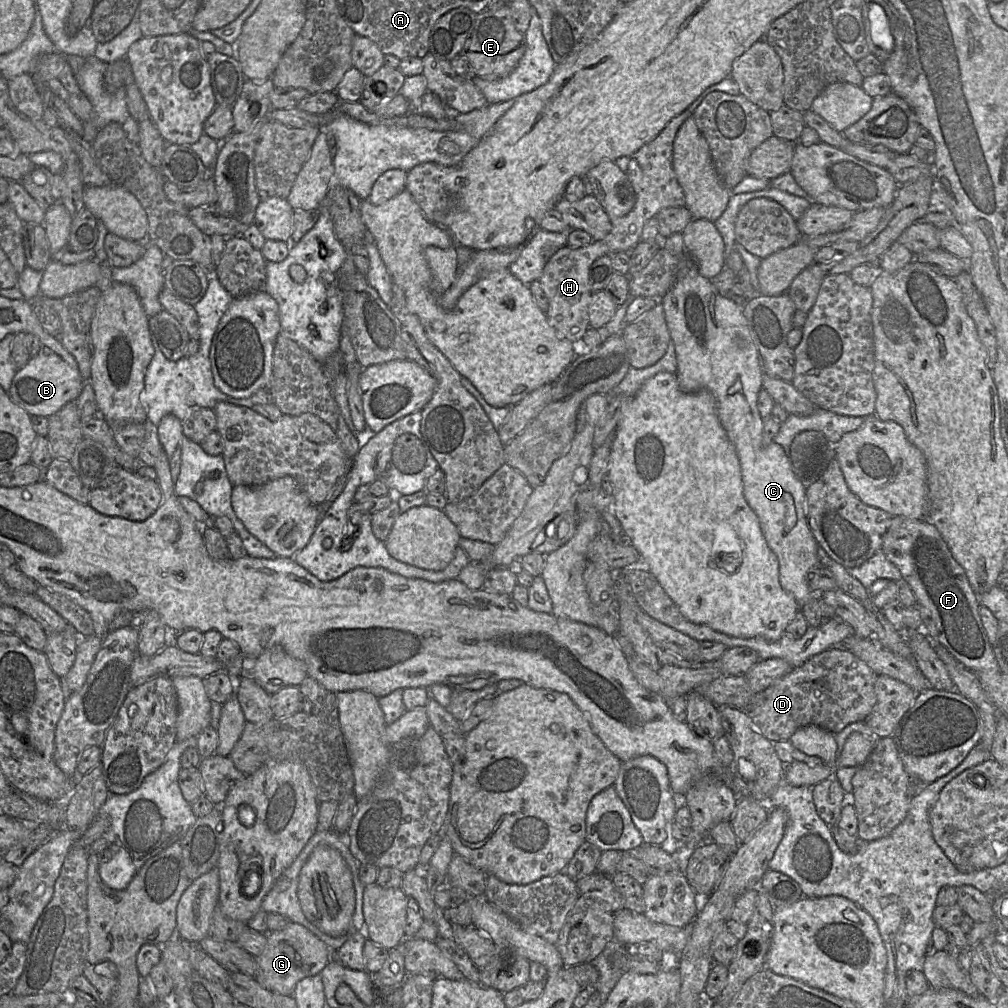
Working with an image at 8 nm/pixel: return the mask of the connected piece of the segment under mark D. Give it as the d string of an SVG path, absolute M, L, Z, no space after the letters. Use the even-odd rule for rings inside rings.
M833 647L807 660L798 668L772 683L752 698L752 709L745 711L754 727L772 743L789 741L800 727L815 725L831 733L838 733L847 725L864 721L876 703L875 682L877 674L860 658L844 647Z

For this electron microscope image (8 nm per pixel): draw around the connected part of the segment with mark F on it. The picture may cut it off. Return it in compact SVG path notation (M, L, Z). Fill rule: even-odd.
M893 516L889 528L882 536L881 550L886 558L899 569L902 578L914 592L921 613L921 630L930 640L934 644L945 647L963 666L975 674L1000 672L993 647L979 616L979 596L971 588L964 569L953 558L937 528L926 519Z

